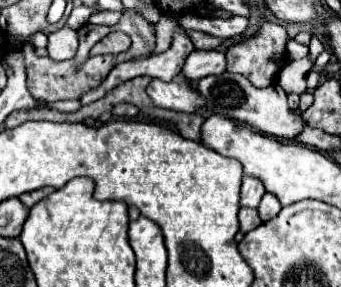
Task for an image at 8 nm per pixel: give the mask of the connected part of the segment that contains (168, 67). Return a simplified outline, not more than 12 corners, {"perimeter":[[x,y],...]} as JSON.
{"perimeter":[[181,26],[169,50],[117,64],[105,90],[137,76],[171,82],[193,42]]}

